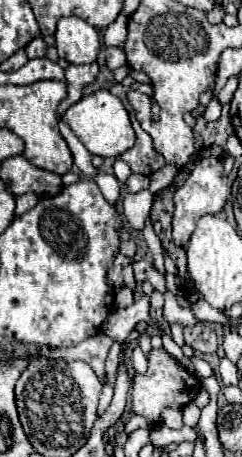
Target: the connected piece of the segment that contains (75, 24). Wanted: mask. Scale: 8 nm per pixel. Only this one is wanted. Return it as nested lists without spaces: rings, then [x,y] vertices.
[[[77,16],[61,18],[55,32],[55,44],[59,58],[71,64],[91,64],[101,48],[97,30]]]

